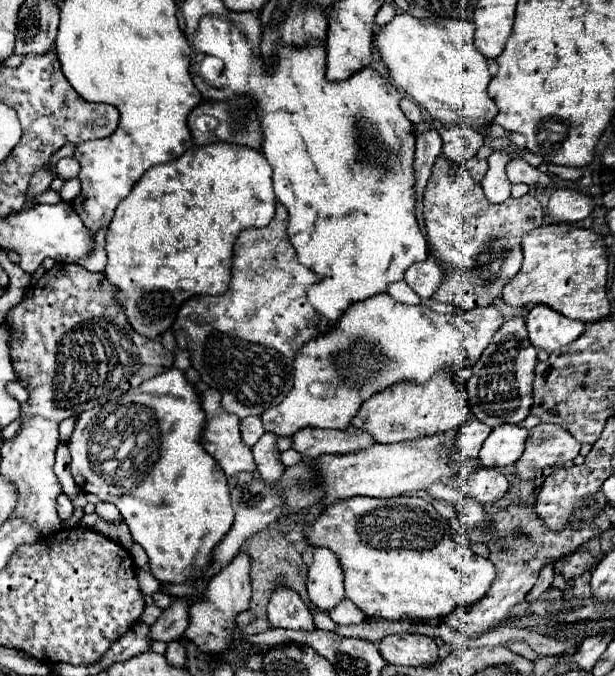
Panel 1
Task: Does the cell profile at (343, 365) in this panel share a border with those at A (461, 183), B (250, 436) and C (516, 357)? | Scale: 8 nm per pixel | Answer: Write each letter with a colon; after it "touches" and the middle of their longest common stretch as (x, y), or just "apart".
A: touches (475, 307)
B: touches (262, 424)
C: touches (488, 343)

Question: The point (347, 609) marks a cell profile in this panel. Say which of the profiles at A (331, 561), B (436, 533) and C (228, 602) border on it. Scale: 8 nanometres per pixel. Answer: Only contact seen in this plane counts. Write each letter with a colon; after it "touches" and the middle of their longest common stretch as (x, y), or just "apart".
A: touches (335, 605)
B: touches (357, 605)
C: apart

